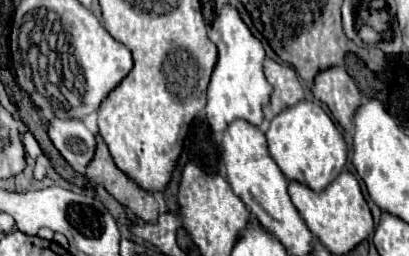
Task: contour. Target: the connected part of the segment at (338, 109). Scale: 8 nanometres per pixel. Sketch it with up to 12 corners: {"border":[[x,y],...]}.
{"border":[[343,68],[323,70],[313,94],[345,130],[361,106],[361,92]]}

